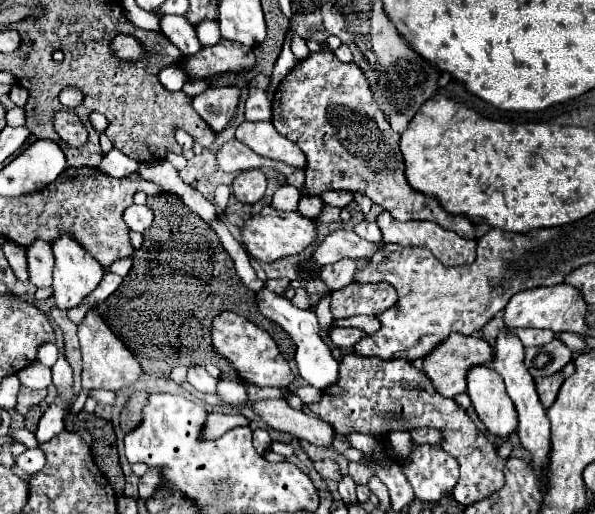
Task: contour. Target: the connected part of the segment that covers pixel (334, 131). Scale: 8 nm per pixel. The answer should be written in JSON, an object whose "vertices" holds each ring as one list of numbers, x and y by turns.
{"vertices":[[311,54,301,60,279,84,273,100,273,126,281,136,295,142,307,156,309,196,319,196,325,190,363,190,375,204,387,210,395,220,431,220,445,230,457,232,461,238,475,238,475,226,463,214,449,214,441,208,437,198,413,190,405,178,405,164,399,152,399,134,391,130,383,112,373,104,369,82,357,64,341,64,333,54]]}

